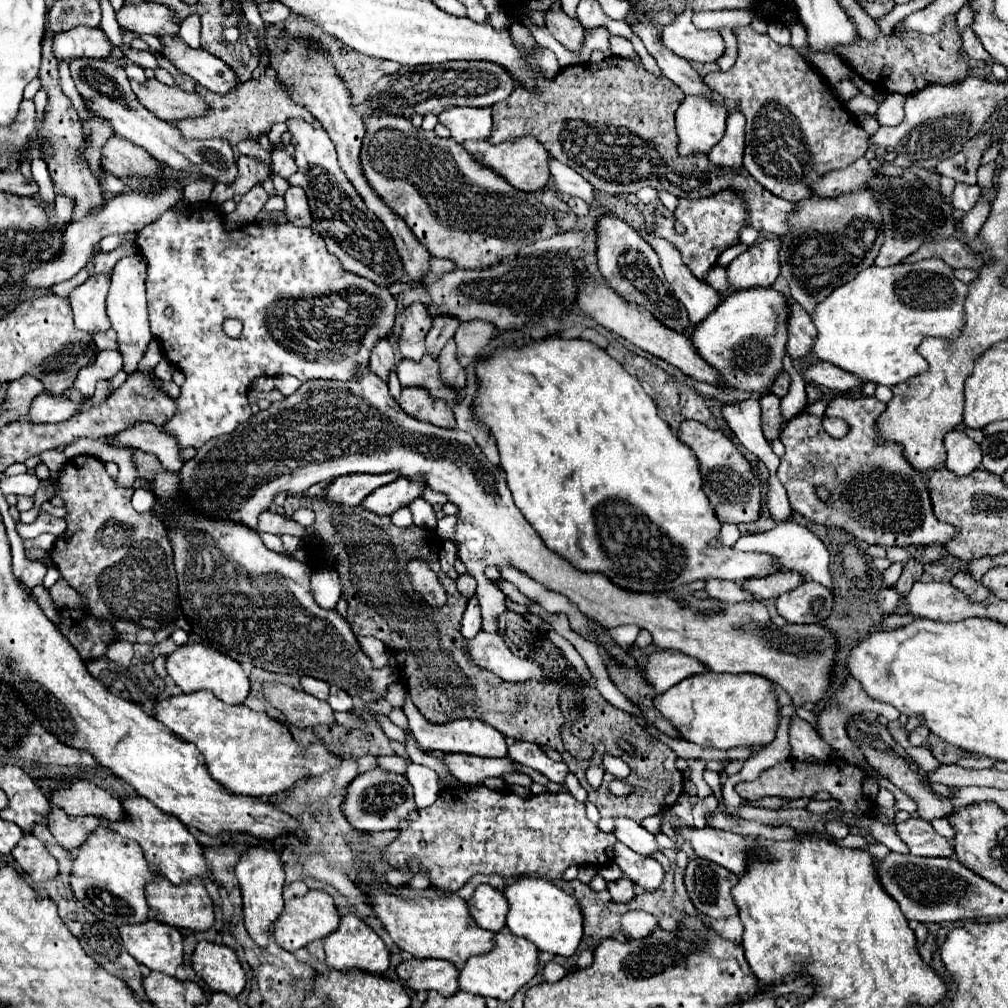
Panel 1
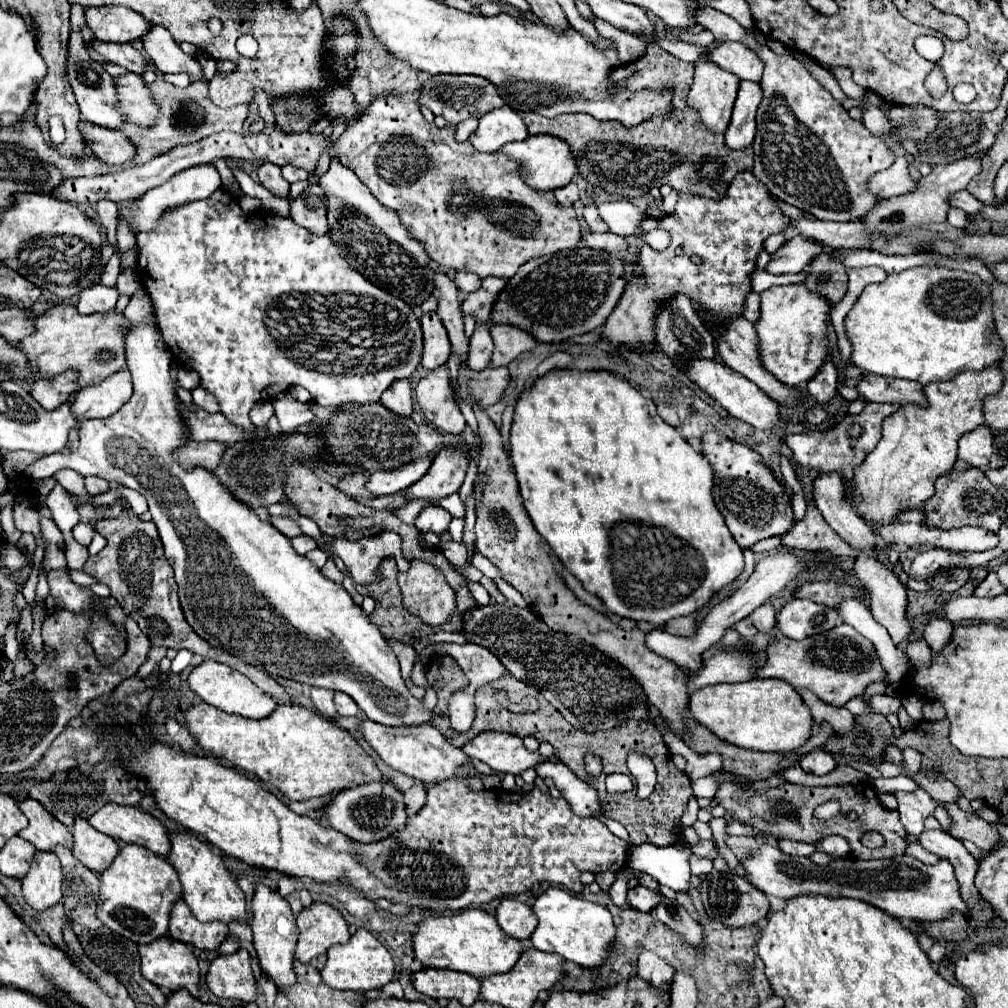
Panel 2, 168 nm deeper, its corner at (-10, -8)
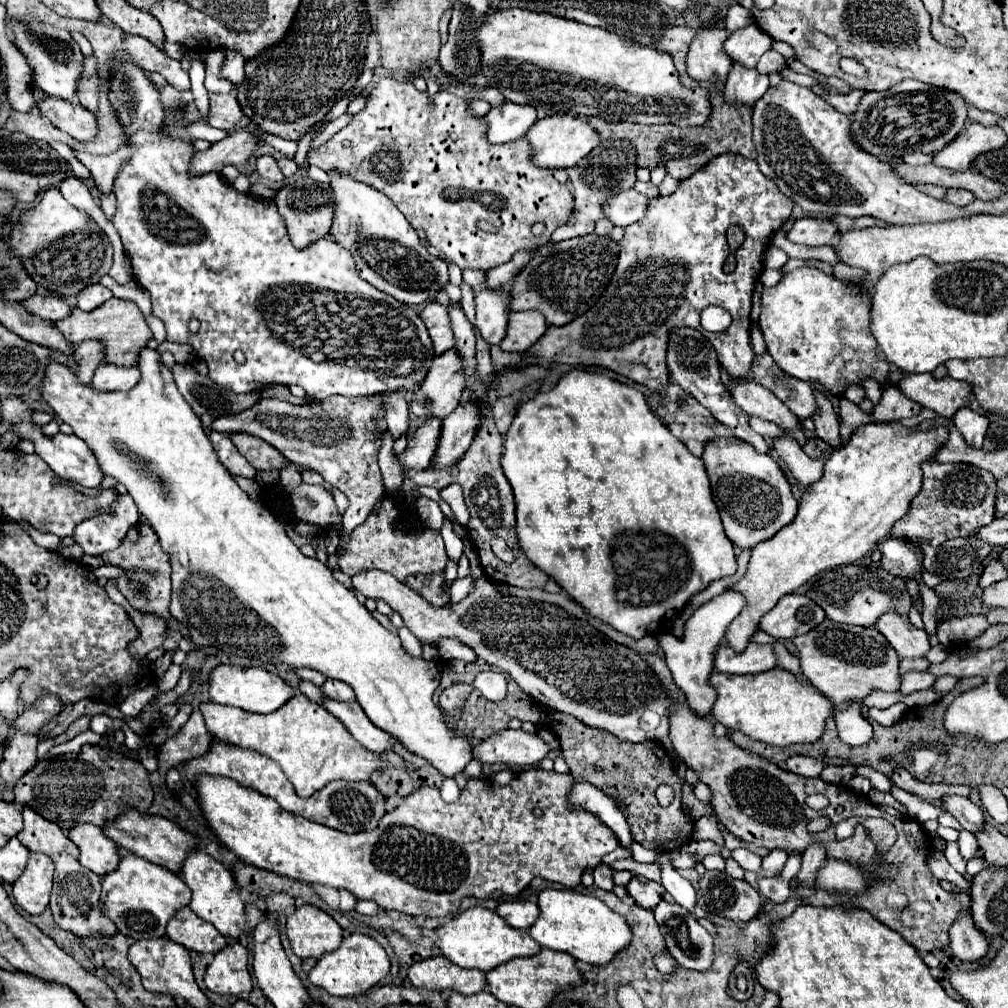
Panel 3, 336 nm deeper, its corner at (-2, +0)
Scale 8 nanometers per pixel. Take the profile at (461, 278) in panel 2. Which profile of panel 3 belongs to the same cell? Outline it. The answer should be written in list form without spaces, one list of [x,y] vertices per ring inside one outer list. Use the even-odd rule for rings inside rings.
[[[466,269],[464,271],[464,281],[468,283],[468,285],[472,285],[474,289],[478,289],[484,281],[486,281],[486,271],[476,271],[476,269]]]

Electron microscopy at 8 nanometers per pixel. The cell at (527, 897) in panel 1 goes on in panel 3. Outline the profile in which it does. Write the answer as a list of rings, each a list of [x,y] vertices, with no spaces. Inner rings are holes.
[[[544,889],[538,897],[538,905],[540,917],[532,925],[530,937],[546,949],[566,951],[584,963],[606,965],[632,943],[632,931],[626,919],[608,909],[594,895],[574,889]]]

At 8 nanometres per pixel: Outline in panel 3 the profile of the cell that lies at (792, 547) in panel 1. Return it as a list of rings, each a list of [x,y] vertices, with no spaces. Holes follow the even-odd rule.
[[[724,591],[722,595],[714,597],[712,601],[708,601],[706,605],[702,605],[694,611],[694,615],[686,623],[682,639],[676,639],[670,633],[664,633],[658,637],[666,663],[668,663],[668,669],[672,671],[674,683],[686,695],[686,701],[696,715],[708,717],[712,711],[712,705],[716,703],[716,689],[712,689],[712,685],[708,685],[712,671],[714,671],[712,669],[712,653],[716,653],[716,645],[720,645],[720,641],[724,641],[724,633],[726,633],[728,625],[742,611],[744,603],[746,603],[744,595],[740,595],[736,591]]]

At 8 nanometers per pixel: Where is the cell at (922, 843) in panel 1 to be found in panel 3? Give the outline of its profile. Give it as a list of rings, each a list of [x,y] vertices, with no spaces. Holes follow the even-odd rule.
[[[964,913],[964,917],[960,917],[952,925],[952,929],[950,929],[950,951],[962,963],[972,963],[972,961],[978,961],[986,955],[988,941],[976,929],[970,913]]]

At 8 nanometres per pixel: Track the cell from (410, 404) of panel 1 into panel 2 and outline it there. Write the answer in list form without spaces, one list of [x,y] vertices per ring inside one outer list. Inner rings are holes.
[[[446,367],[430,371],[426,377],[422,377],[414,393],[426,421],[432,427],[452,435],[460,435],[464,431],[466,421],[452,399],[450,377]]]

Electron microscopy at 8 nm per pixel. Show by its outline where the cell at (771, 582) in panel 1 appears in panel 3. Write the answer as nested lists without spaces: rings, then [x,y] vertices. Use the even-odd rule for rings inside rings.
[[[848,565],[842,569],[834,569],[824,573],[818,583],[812,585],[808,591],[808,597],[816,601],[828,619],[836,623],[848,623],[848,625],[864,625],[872,627],[880,619],[880,615],[888,611],[896,611],[904,617],[908,617],[912,609],[912,597],[906,589],[904,579],[890,575],[882,567],[864,567],[864,565]]]

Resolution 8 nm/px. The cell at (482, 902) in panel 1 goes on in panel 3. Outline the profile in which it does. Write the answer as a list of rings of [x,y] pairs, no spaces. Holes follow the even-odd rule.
[[[504,901],[496,909],[496,913],[500,917],[504,917],[508,925],[522,929],[522,931],[530,929],[534,925],[536,917],[540,915],[538,911],[540,911],[540,907],[532,901]]]

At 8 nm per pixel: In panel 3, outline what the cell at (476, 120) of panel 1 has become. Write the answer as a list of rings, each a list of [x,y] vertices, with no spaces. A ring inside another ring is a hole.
[[[504,101],[500,107],[492,107],[484,119],[488,123],[488,141],[508,143],[524,137],[536,123],[538,115],[532,105],[516,105]]]

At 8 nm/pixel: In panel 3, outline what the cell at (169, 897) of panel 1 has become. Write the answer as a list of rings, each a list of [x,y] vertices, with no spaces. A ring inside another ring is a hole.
[[[188,907],[176,913],[174,919],[170,919],[166,937],[184,945],[190,951],[196,953],[212,953],[216,955],[226,947],[226,939],[218,933],[218,929],[212,923],[204,923],[196,913],[192,913]]]

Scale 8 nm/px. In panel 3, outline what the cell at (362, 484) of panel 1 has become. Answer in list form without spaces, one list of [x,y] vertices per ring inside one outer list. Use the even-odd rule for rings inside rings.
[[[428,417],[418,427],[406,451],[398,455],[398,461],[404,465],[404,469],[426,469],[434,461],[440,431],[442,431],[442,419],[438,417]]]

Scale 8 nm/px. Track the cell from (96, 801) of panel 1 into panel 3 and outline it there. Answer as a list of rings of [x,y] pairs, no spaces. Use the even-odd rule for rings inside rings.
[[[128,809],[114,823],[108,823],[104,827],[104,833],[114,843],[118,843],[120,847],[136,853],[138,857],[142,857],[142,859],[146,859],[150,863],[162,865],[162,867],[166,867],[172,873],[180,873],[186,857],[198,847],[198,839],[192,833],[180,829],[176,823],[172,823],[172,821],[168,821],[164,817],[158,817],[158,815],[138,813],[136,809]]]

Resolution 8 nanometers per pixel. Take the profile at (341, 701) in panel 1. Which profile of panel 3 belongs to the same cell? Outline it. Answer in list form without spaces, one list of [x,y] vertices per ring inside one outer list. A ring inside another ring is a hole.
[[[328,679],[322,687],[322,693],[336,701],[354,701],[356,699],[352,693],[352,687],[346,685],[344,681],[336,681],[336,679]]]

